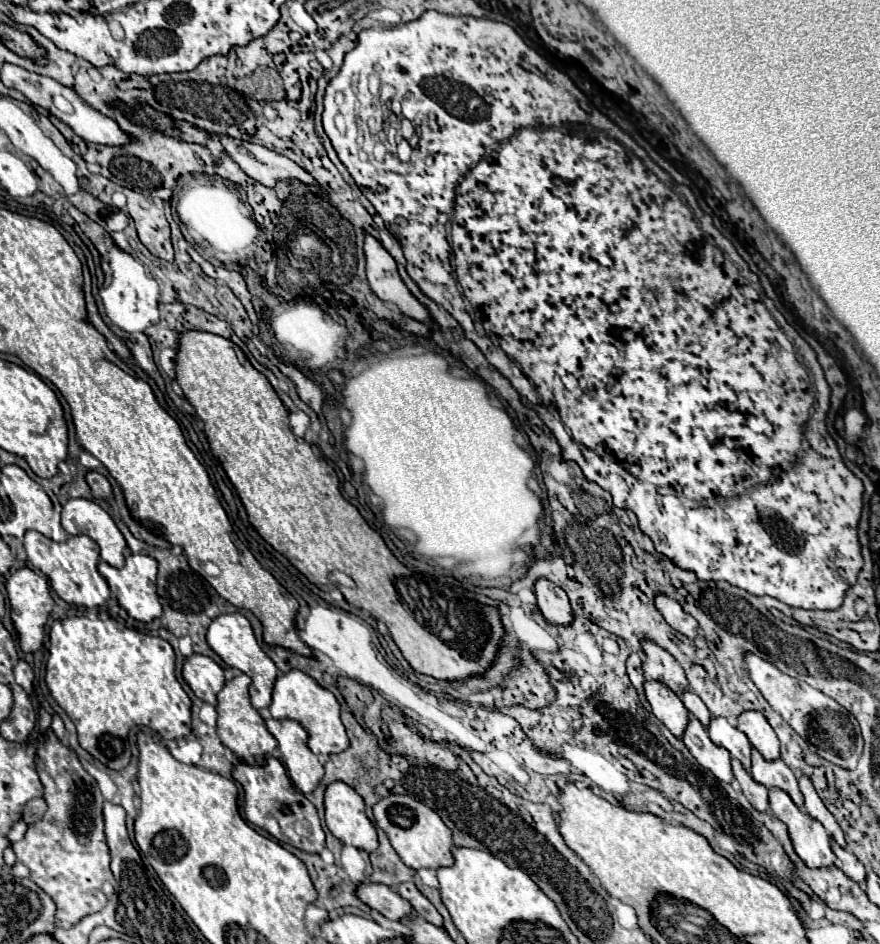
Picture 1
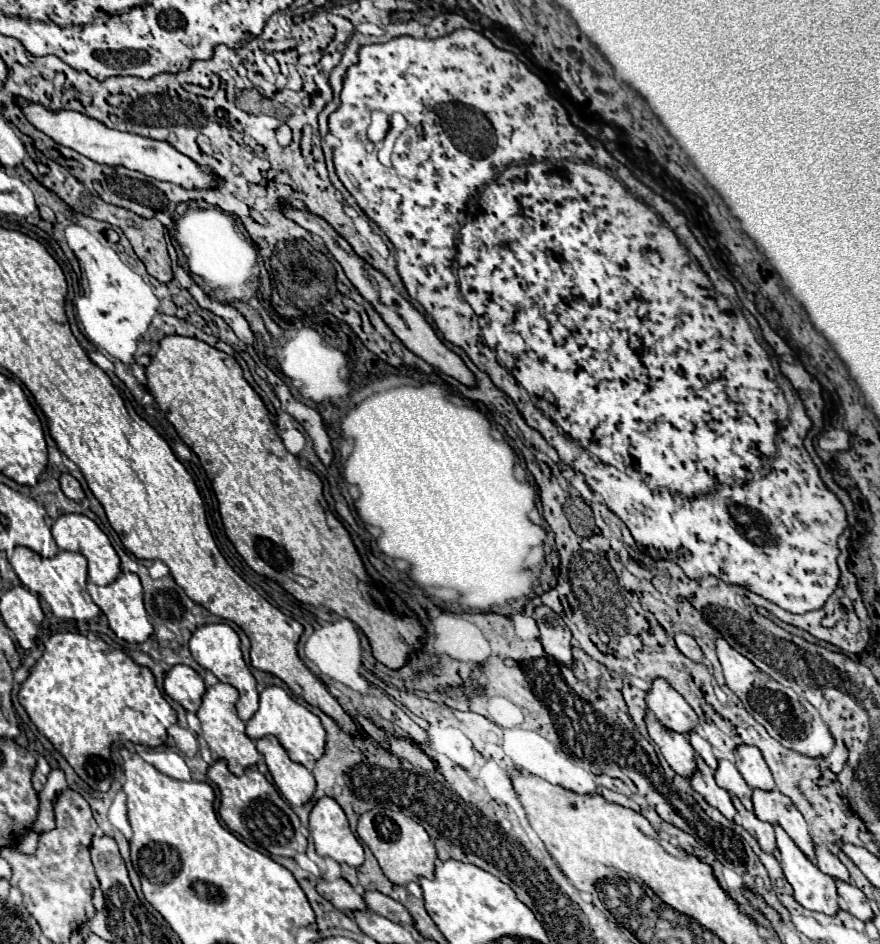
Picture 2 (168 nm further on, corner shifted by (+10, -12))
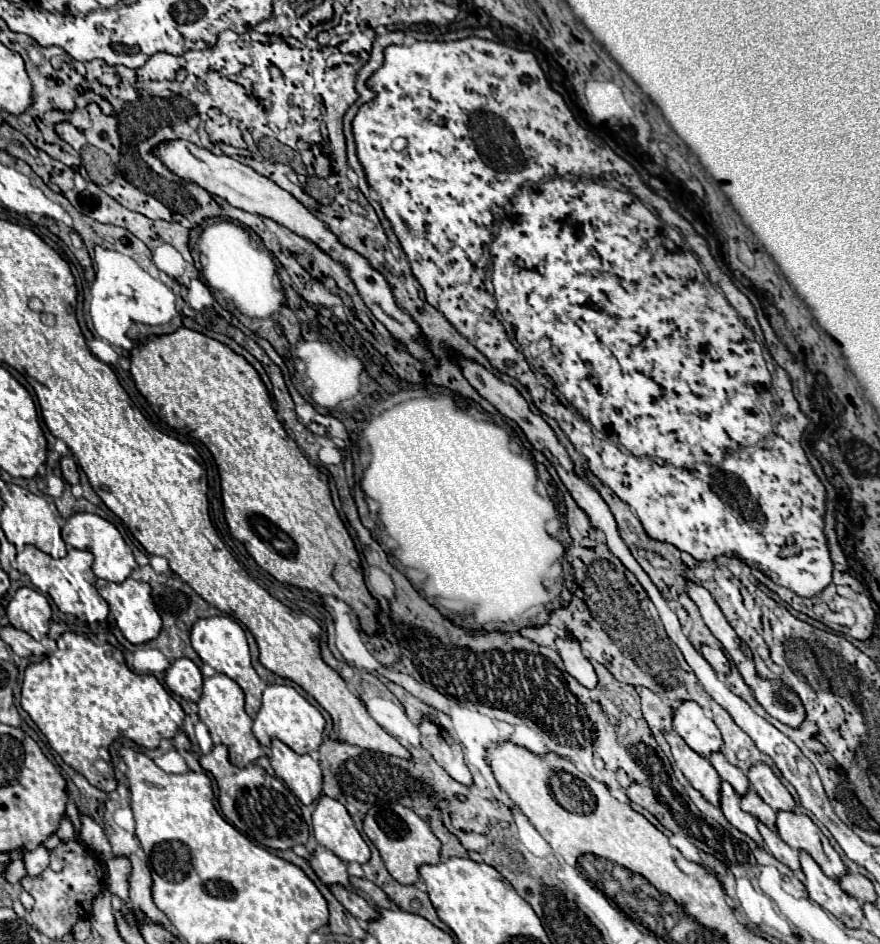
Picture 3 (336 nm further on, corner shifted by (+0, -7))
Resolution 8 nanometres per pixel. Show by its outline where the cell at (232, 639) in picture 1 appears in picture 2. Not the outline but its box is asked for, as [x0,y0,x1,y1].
[190,624,258,722]

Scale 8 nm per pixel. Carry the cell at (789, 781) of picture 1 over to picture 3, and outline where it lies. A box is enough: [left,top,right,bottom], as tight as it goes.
[776,811,846,879]

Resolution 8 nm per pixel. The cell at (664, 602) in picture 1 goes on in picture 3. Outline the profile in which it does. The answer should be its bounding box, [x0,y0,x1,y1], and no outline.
[700,645,730,675]

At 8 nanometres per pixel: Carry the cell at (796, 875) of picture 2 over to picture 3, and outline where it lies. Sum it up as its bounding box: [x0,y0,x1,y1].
[800,851,864,927]

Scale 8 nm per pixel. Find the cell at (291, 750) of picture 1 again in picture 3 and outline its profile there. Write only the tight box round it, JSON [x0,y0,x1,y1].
[270,739,322,805]

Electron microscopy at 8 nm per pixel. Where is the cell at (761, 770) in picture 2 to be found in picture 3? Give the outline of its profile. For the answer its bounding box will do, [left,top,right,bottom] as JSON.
[748,763,794,811]

